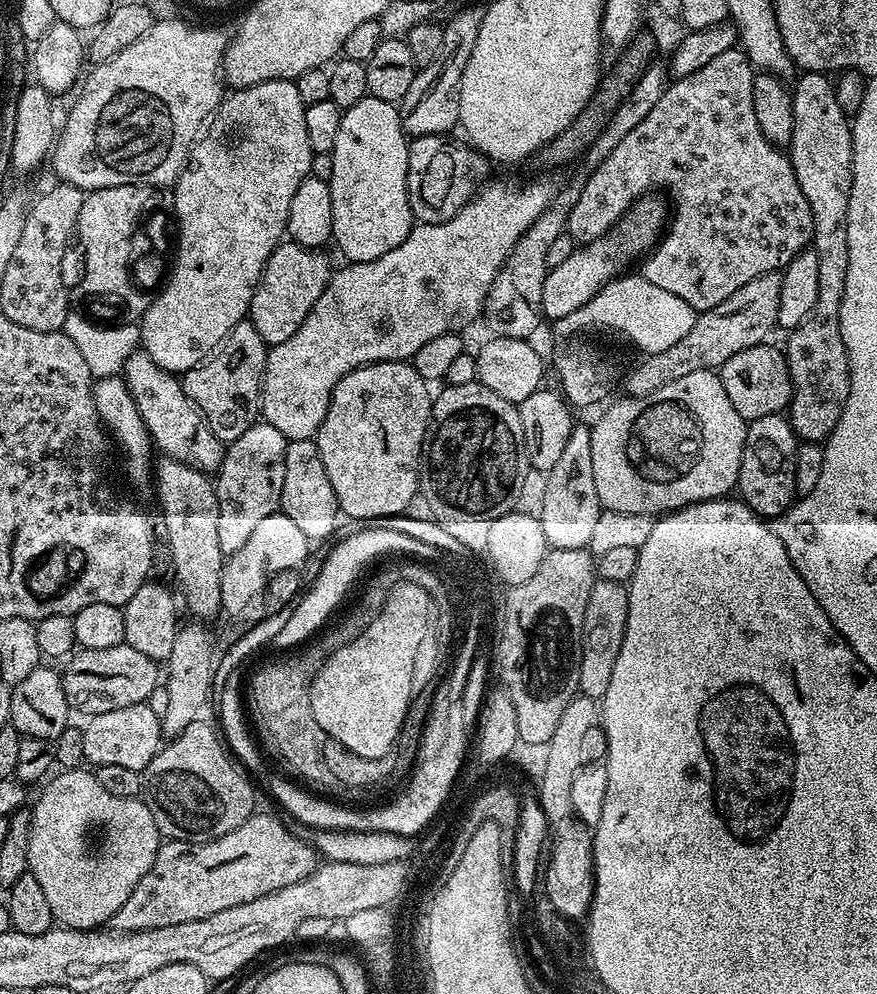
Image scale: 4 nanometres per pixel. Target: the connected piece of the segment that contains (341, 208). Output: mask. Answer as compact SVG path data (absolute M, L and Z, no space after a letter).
M367 95L362 98L362 102L354 102L354 106L343 109L331 150L333 176L327 184L333 200L331 239L340 247L345 261L357 264L382 258L382 254L394 250L394 246L401 244L410 234L414 217L408 197L409 143L409 137L405 136L400 126L400 109L395 103Z

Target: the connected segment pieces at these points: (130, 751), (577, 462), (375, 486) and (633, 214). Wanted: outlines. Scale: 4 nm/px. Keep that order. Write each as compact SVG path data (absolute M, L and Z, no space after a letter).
M147 702L98 714L87 723L82 728L82 750L85 761L96 768L126 766L143 773L145 766L156 757L162 747L160 717L154 714L154 710L150 710Z
M577 423L572 429L570 439L566 441L566 447L562 450L558 462L554 462L554 466L543 477L544 493L540 496L538 519L549 549L587 549L590 534L594 534L594 526L602 509L594 486L594 466L590 454L591 437L591 427L587 423L585 425Z
M383 360L356 368L334 386L326 418L314 439L322 466L326 466L326 478L330 478L330 486L334 486L343 515L364 520L360 522L376 522L379 516L396 516L406 511L408 503L417 499L424 436L428 433L434 399L428 388L429 381L421 378L410 362L403 360Z
M656 198L637 200L606 235L588 245L577 247L570 258L566 258L566 262L548 269L540 302L540 311L545 321L566 318L566 314L574 314L574 310L586 306L586 302L590 302L598 290L625 271L624 266L630 260L638 260L656 246L666 224L666 204L663 199L652 199Z

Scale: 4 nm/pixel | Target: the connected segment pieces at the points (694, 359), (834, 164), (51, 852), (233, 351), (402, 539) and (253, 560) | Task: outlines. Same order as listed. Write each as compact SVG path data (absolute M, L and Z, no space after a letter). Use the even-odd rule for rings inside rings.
M767 272L746 282L746 286L734 290L734 294L730 294L730 298L726 298L726 302L718 302L718 306L699 313L694 330L690 330L690 334L686 334L686 338L682 338L682 342L670 346L670 350L662 350L653 356L645 355L643 357L644 361L628 376L627 395L645 396L654 390L662 390L662 386L670 386L670 382L678 382L678 378L686 378L686 374L694 374L694 370L719 370L725 362L734 358L734 354L738 354L750 346L765 343L769 339L768 335L771 334L772 328L777 327L778 294L782 294L780 272Z
M804 72L801 77L796 89L793 87L790 92L794 118L790 159L798 186L802 186L802 194L806 194L806 202L810 202L814 222L810 247L818 254L818 302L814 302L814 310L810 310L808 317L787 333L788 345L782 348L792 379L792 400L786 409L786 419L801 441L823 442L834 430L848 397L848 355L840 333L840 299L846 286L848 265L846 222L852 185L852 125L842 106L838 106L833 81L825 73Z
M57 771L43 785L44 793L37 798L36 805L31 805L28 871L38 878L57 925L96 930L107 925L112 916L122 910L122 902L126 902L126 898L134 894L134 886L142 882L142 874L154 866L162 837L154 822L154 814L150 814L143 799L118 798L107 792L91 771L84 771Z
M245 318L230 330L218 351L207 362L183 373L184 393L192 399L204 416L210 430L222 442L242 438L260 416L260 381L268 361L269 345L254 330L251 320Z
M380 526L361 527L364 528L361 532L352 532L341 544L333 546L332 553L325 558L324 565L321 566L320 573L317 574L316 581L312 584L312 589L308 593L305 591L299 597L298 603L288 613L286 626L278 630L274 641L276 648L285 650L285 648L293 647L292 649L295 649L309 638L315 637L333 619L331 618L332 611L343 602L344 595L351 590L352 583L359 578L360 571L371 560L376 560L379 556L388 556L391 552L405 552L408 558L414 558L417 552L428 552L429 541L427 539L419 540L416 536L407 536L406 533L399 532L396 528L376 527ZM295 644L300 645L295 646Z
M275 512L270 514L270 518L262 518L262 522L258 522L258 526L251 531L250 538L243 543L242 548L231 553L225 559L222 578L220 579L220 589L222 590L221 609L228 616L238 613L242 606L249 605L267 587L268 581L273 576L291 568L299 569L302 565L300 563L308 556L308 548L310 548L310 541L306 538L306 534L302 534L302 530L298 530L296 523L292 519L286 518L283 512Z

